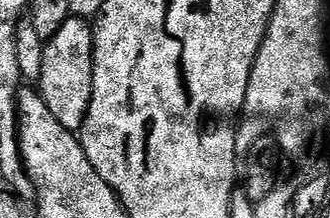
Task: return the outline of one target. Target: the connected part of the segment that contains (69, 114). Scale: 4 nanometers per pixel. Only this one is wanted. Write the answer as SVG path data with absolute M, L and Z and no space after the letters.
M75 17L68 18L43 45L37 92L59 123L71 132L78 132L91 98L91 53L94 30Z

